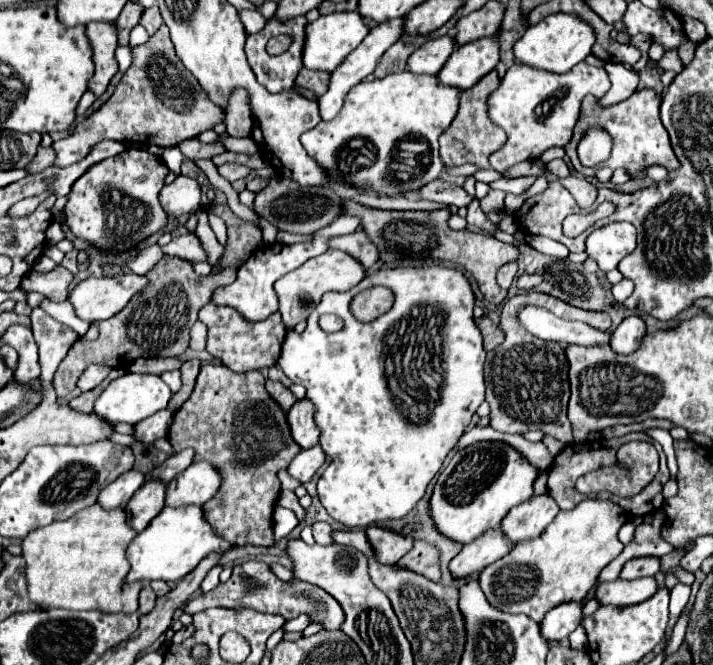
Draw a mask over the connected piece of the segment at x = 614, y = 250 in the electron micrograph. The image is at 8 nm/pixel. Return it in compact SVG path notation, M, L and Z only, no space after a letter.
M613 222L597 228L587 238L585 252L599 264L599 270L609 272L635 248L635 228L629 222Z

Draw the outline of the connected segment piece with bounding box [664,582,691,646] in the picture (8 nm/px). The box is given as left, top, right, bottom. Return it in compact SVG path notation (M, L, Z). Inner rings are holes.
M681 582L671 590L671 616L669 616L669 622L665 631L665 646L671 637L675 622L679 618L681 610L685 608L685 604L689 600L689 594L691 594L691 586L685 586Z

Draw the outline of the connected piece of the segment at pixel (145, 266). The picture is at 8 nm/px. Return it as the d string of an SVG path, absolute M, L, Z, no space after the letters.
M149 246L149 248L143 248L139 250L139 254L127 262L127 266L139 274L147 274L149 270L155 268L155 264L163 258L163 250L161 246Z

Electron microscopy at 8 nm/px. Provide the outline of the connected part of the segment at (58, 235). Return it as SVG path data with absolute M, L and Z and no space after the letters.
M53 221L46 230L47 245L51 245L51 246L56 245L64 238L65 235L62 231L61 224L58 223L57 221Z

